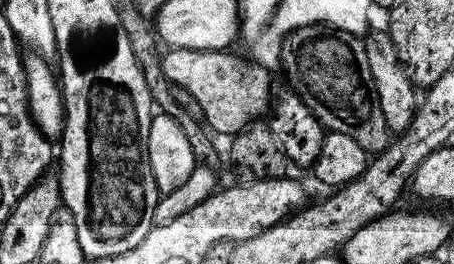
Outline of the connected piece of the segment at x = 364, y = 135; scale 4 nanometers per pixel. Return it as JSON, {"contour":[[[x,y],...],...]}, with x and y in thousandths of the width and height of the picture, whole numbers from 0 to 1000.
{"contour":[[[727,95],[663,98],[628,140],[615,261],[637,303],[634,333],[678,398],[694,451],[722,500],[773,511],[813,587],[859,557],[861,500],[835,405],[804,155],[793,136]]]}

